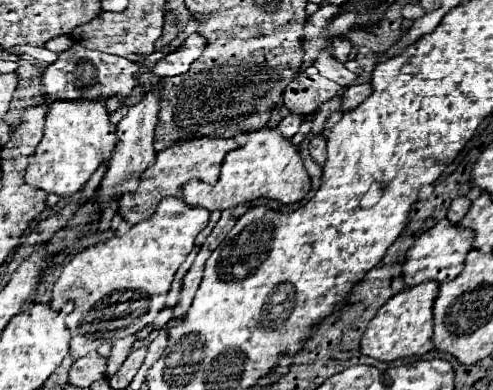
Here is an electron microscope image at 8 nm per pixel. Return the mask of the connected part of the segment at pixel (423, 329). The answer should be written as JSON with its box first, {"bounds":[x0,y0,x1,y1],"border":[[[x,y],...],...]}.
{"bounds":[361,282,437,362],"border":[[[423,282],[393,296],[379,308],[361,338],[361,354],[381,362],[393,362],[409,356],[423,356],[433,350],[433,300],[437,296],[437,282]]]}

